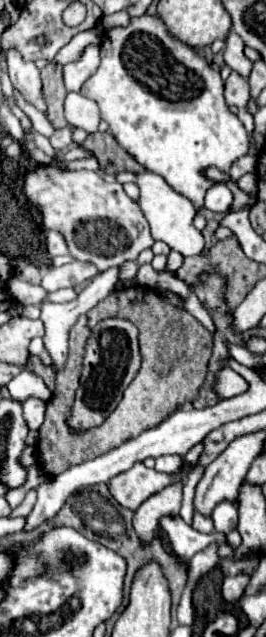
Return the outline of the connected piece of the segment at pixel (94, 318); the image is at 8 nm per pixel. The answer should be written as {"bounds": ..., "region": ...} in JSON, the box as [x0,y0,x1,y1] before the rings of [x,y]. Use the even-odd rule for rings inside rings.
{"bounds":[38,286,214,476],"region":[[[134,286],[134,300],[132,300],[130,292],[132,292],[132,288],[110,292],[92,310],[82,314],[70,330],[70,356],[68,356],[66,368],[56,374],[56,390],[46,404],[46,420],[38,430],[40,432],[38,462],[52,476],[64,472],[70,466],[86,462],[88,458],[106,454],[112,448],[116,448],[118,444],[126,442],[128,438],[134,438],[140,432],[144,432],[146,428],[160,424],[162,420],[168,418],[166,408],[178,410],[184,404],[192,402],[198,396],[198,388],[202,386],[202,382],[206,378],[208,360],[210,360],[212,348],[214,348],[212,332],[208,332],[186,310],[168,304],[162,294],[156,294],[156,290],[146,290],[146,288]],[[106,318],[126,318],[138,328],[142,366],[140,366],[138,374],[134,376],[134,380],[128,384],[118,408],[106,418],[106,422],[98,428],[76,432],[76,436],[74,436],[70,432],[70,426],[66,424],[66,420],[70,416],[70,408],[72,408],[74,394],[78,388],[80,366],[82,366],[84,354],[86,354],[86,340],[90,338],[92,328]]]}

